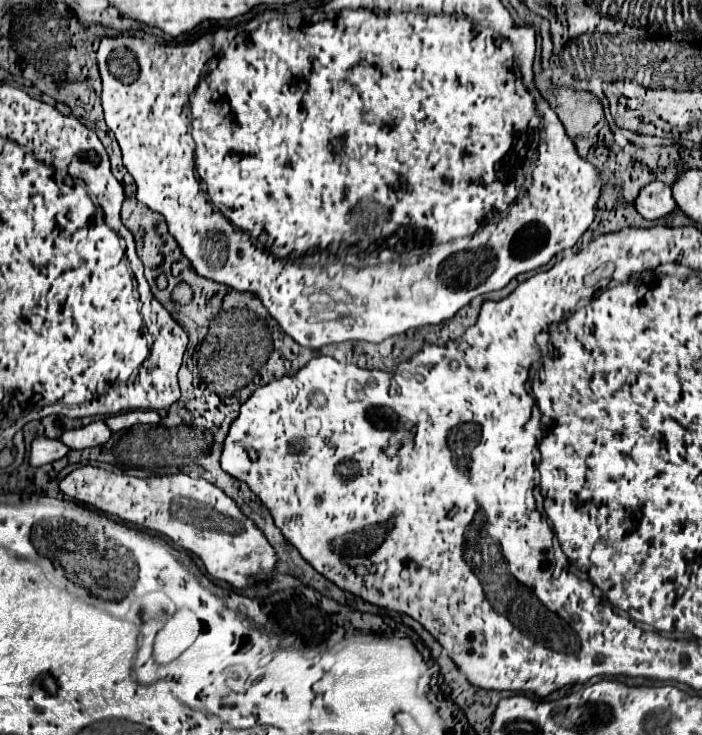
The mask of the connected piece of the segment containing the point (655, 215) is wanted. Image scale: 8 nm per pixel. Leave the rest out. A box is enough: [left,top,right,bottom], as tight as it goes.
[635,181,677,221]

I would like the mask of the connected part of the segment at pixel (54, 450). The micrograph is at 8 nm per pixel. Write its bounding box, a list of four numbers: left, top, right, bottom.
[29,437,69,467]

